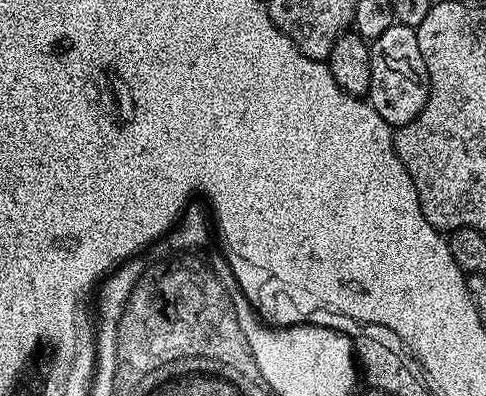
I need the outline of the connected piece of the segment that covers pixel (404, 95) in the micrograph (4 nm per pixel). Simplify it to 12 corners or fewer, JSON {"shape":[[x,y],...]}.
{"shape":[[395,22],[371,40],[370,89],[393,129],[428,100],[416,29]]}

